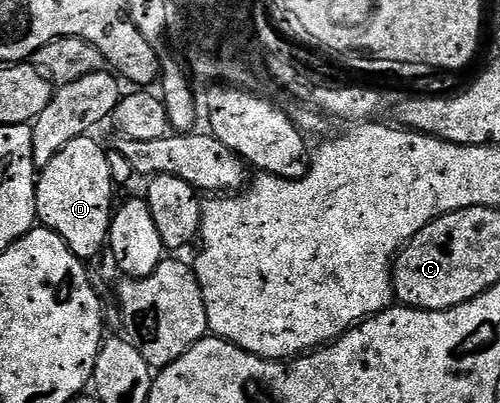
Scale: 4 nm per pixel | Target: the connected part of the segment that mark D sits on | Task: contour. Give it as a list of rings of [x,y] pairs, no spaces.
[[[93,135],[68,142],[36,176],[37,223],[51,228],[83,262],[90,262],[107,247],[110,222],[116,208],[116,185],[108,166],[107,149],[101,148]]]

